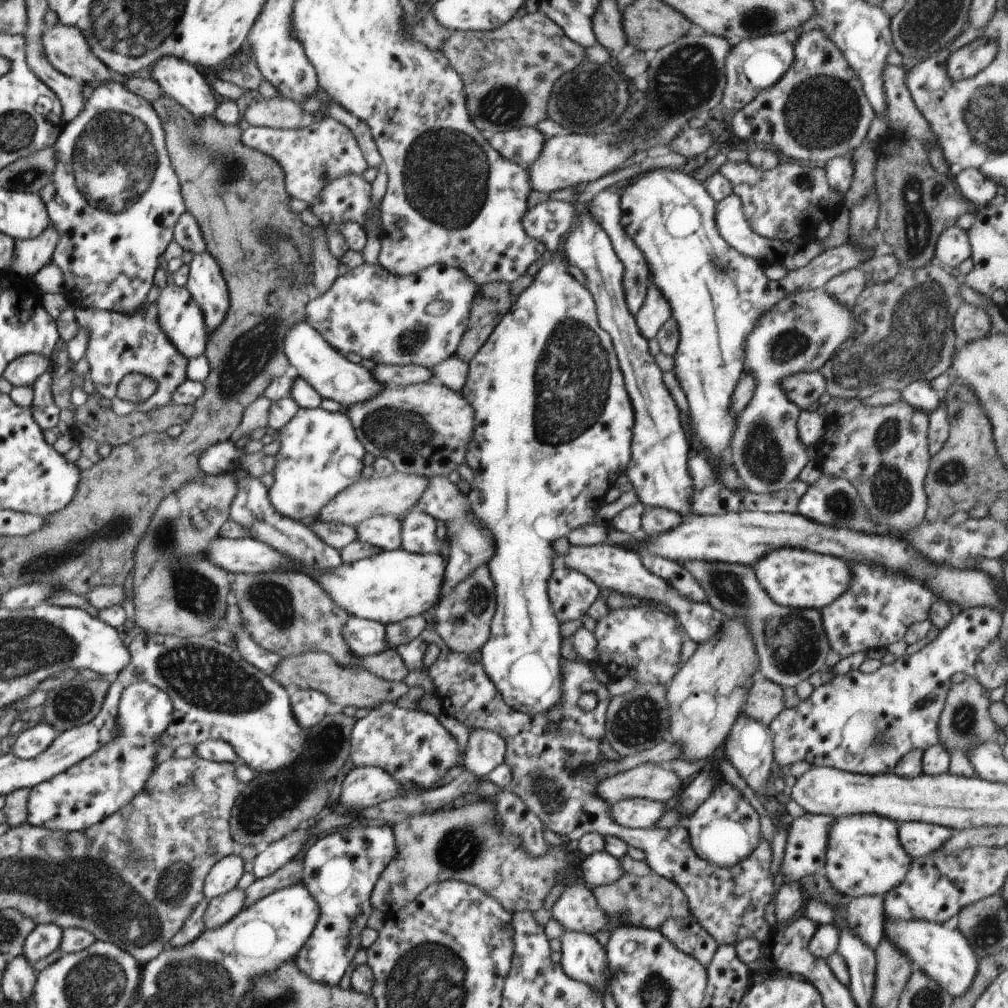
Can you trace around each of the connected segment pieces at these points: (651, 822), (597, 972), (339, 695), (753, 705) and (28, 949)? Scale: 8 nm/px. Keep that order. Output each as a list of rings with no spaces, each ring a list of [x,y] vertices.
[[[626,799],[611,806],[611,819],[619,825],[637,830],[654,827],[656,822],[667,812],[665,802],[650,799]]]
[[[564,931],[561,941],[561,967],[571,978],[588,983],[600,996],[609,986],[609,970],[604,970],[607,954],[594,935]]]
[[[308,651],[301,655],[283,657],[271,676],[284,688],[288,684],[296,684],[300,689],[316,689],[322,691],[332,704],[343,707],[353,706],[358,709],[379,709],[388,703],[395,704],[409,689],[404,680],[386,680],[360,665],[351,667],[339,665],[333,656],[318,651]]]
[[[760,676],[748,692],[742,714],[757,723],[769,725],[784,708],[783,687]]]
[[[40,923],[25,940],[23,953],[30,963],[52,954],[60,949],[63,929],[54,923]]]

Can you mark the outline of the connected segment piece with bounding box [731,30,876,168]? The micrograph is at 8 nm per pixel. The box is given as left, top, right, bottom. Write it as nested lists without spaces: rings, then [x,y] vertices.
[[[820,30],[802,36],[798,44],[794,44],[796,58],[788,72],[774,86],[762,91],[752,102],[735,111],[731,118],[733,134],[748,143],[768,146],[778,154],[784,154],[786,158],[822,168],[834,157],[852,155],[854,149],[866,139],[870,122],[873,121],[876,112],[864,92],[858,74],[850,68],[844,54],[840,50],[834,50],[834,46],[830,46],[828,42],[830,40]]]

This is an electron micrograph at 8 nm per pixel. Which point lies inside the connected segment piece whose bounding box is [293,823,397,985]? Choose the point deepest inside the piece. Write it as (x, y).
(340, 870)

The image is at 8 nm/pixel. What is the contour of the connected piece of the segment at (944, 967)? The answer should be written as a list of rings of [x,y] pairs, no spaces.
[[[884,916],[883,931],[897,949],[929,979],[942,985],[953,998],[965,995],[977,971],[980,958],[974,954],[969,940],[957,929],[923,920],[889,921]]]

